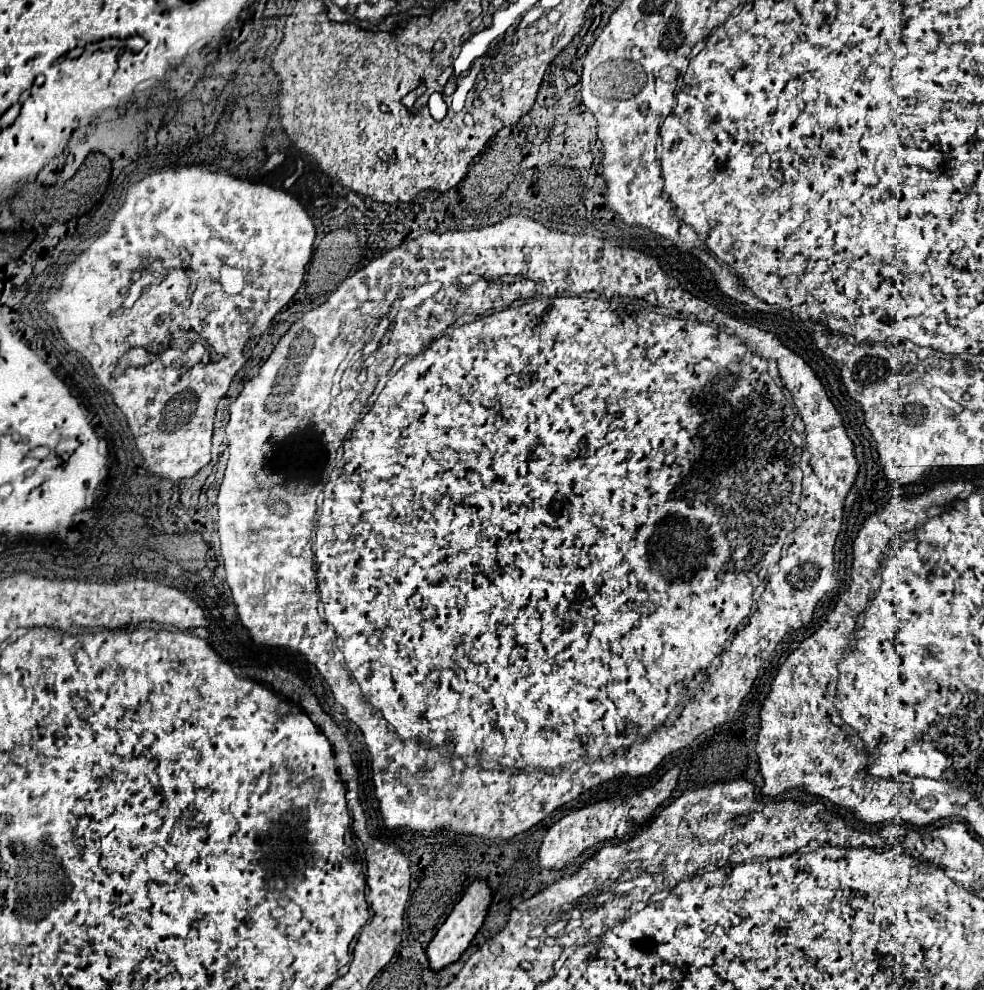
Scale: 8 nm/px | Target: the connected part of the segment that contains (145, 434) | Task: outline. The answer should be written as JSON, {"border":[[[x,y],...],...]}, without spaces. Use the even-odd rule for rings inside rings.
{"border":[[[168,169],[132,183],[108,231],[66,267],[62,283],[46,301],[44,311],[54,317],[68,347],[90,361],[94,375],[124,413],[150,475],[176,483],[210,463],[216,405],[234,375],[250,359],[252,347],[270,327],[274,315],[302,285],[306,265],[312,259],[314,237],[316,229],[304,205],[282,189],[242,181],[226,171]],[[154,261],[162,261],[162,267],[172,275],[160,285],[144,289],[136,305],[124,309],[122,283],[132,279],[132,269]],[[134,347],[150,353],[150,361],[138,367],[130,365],[124,371],[118,369],[122,355]]]}

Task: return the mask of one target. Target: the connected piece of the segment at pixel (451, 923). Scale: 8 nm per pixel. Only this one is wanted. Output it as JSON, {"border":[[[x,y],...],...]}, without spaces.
{"border":[[[480,879],[472,881],[470,887],[466,889],[466,899],[460,899],[456,903],[456,907],[452,909],[452,913],[448,915],[448,919],[444,921],[444,925],[440,927],[440,931],[436,933],[436,937],[430,941],[430,945],[426,949],[426,955],[430,959],[430,969],[432,971],[440,971],[446,965],[450,965],[450,963],[454,963],[454,961],[460,959],[460,955],[468,949],[468,945],[472,943],[474,935],[482,927],[490,903],[492,903],[492,891],[490,891],[488,883],[480,881]]]}

